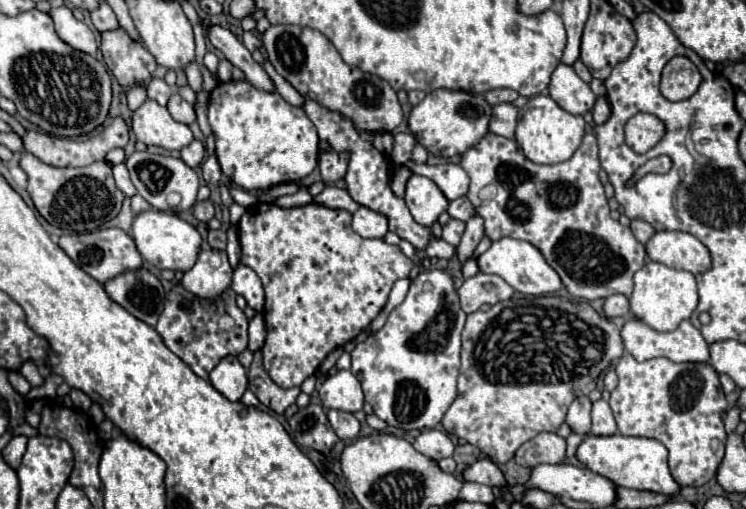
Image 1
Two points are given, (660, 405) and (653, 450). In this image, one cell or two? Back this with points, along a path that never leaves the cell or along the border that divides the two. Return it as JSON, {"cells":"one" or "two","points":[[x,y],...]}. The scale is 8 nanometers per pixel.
{"cells":"two","points":[[617,433],[624,436],[653,438],[662,442],[668,449],[667,461],[670,474],[681,487]]}

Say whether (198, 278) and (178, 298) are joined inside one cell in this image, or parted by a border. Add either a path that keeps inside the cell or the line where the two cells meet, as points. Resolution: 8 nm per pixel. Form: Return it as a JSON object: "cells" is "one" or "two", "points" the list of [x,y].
{"cells":"two","points":[[180,282],[188,292],[206,300],[220,297],[231,287]]}

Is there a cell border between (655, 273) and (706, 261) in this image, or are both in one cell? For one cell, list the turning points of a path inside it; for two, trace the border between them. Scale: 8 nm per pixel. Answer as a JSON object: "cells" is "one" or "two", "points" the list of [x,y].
{"cells":"two","points":[[648,260],[665,264],[668,268],[685,270],[695,275]]}

